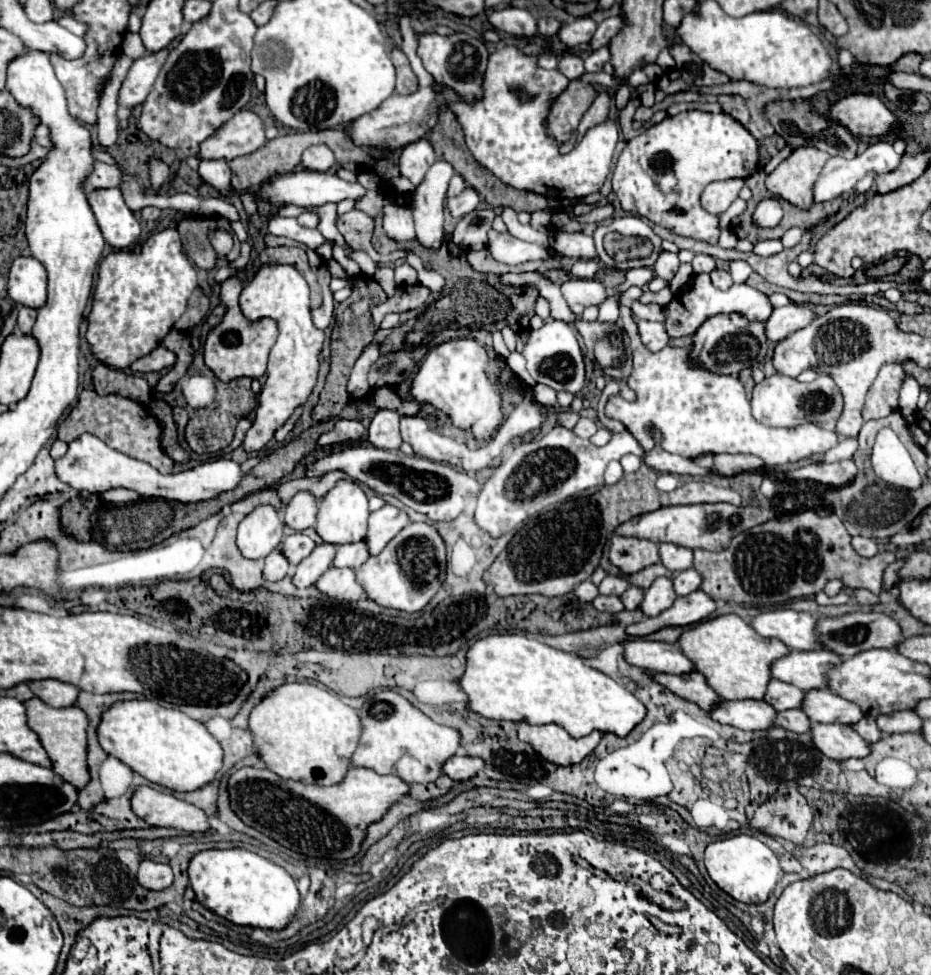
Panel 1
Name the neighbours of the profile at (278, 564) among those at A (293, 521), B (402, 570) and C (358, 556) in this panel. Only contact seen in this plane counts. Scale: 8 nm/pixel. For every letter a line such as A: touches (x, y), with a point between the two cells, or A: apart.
A: apart
B: apart
C: apart

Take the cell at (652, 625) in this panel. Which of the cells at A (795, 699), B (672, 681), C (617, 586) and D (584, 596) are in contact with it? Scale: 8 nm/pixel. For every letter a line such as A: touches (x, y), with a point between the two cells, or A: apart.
A: apart
B: apart
C: apart
D: apart

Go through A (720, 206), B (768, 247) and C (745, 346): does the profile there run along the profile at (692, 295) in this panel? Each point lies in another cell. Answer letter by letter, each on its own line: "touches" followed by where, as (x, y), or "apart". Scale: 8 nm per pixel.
A: apart
B: apart
C: touches (729, 313)

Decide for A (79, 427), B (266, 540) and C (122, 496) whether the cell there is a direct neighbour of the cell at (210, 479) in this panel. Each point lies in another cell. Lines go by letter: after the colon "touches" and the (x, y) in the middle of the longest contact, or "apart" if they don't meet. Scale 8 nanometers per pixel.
A: touches (122, 452)
B: apart
C: touches (123, 487)

